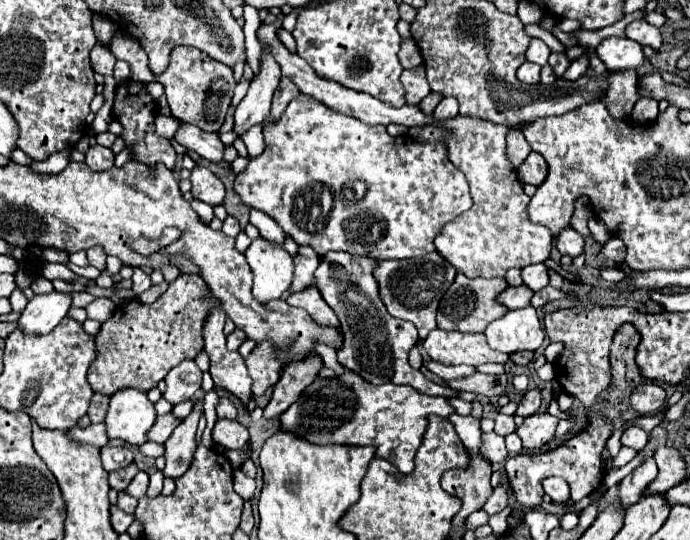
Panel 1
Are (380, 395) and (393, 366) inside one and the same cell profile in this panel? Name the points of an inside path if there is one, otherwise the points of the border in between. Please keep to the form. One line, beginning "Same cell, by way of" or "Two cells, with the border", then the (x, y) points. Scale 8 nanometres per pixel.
Two cells, with the border (350, 371), (358, 374), (362, 379), (368, 380), (371, 384), (383, 385), (391, 383), (409, 385), (423, 394), (448, 398)

